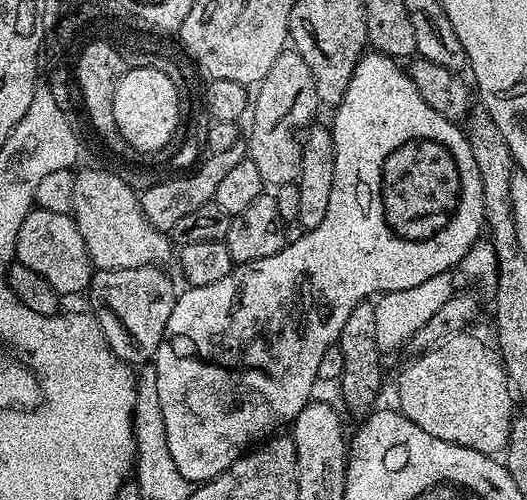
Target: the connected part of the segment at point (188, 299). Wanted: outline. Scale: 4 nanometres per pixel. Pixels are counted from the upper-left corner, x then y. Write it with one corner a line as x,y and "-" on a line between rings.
369,51
361,58
361,62
355,67
355,71
351,75
351,83
347,83
347,95
343,95
343,99
335,106
337,113
333,117
333,125
331,124
331,132
333,134
333,146
335,147
335,183
331,187
331,199
327,203
327,215
323,215
323,223
319,223
319,227
314,229
306,229
300,235
298,241
290,240
275,255
271,255
267,259
255,259
248,261
246,265
234,264
233,270
224,277
219,279
219,283
211,283
207,287
189,287
178,296
175,307
171,311
171,319
167,319
167,327
165,328
165,337
159,343
157,353
153,356
152,365
156,372
156,386
159,389
159,404
163,411
163,424
166,428
167,447
170,448
171,457
175,461
181,475
192,483
204,483
210,481
215,475
219,475
223,471
227,471
227,467
231,467
231,463
235,463
250,447
256,446
262,439
268,438
270,435
276,434
280,425
288,426
294,417
299,415
299,411
303,411
303,407
308,405
314,396
313,384
318,384
317,372
319,371
319,361
323,359
323,355
329,348
336,346
339,335
343,331
343,323
347,323
347,315
351,315
351,311
366,299
376,298
378,295
387,292
402,291
409,287
416,287
419,283
424,283
427,279
434,278
440,272
456,270
457,264
467,255
467,251
482,236
483,230
486,228
485,208
483,207
483,179
479,179
479,167
475,167
475,155
471,155
471,147
469,140
465,138
464,132
454,122
443,119
443,115
439,115
439,111
435,111
435,107
427,107
427,103
421,97
421,93
415,87
415,83
409,77
408,72
404,68
401,69
394,58
383,55
376,51

